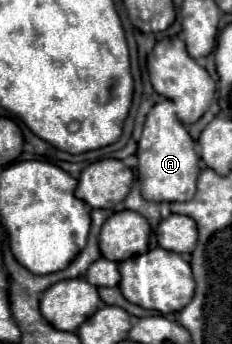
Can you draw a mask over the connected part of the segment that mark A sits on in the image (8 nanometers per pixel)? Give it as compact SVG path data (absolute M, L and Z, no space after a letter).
M172 100L156 104L148 116L138 142L138 180L142 196L150 202L188 202L196 194L196 180L200 174L198 154L194 150L194 140L186 132L184 124L174 112Z

